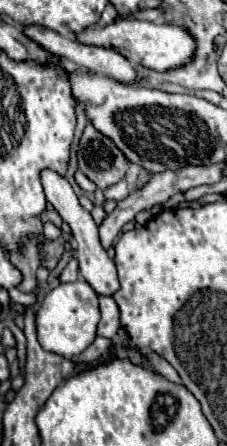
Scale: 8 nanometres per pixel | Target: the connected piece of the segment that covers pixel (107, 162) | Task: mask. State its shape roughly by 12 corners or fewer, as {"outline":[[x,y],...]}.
{"outline":[[92,123],[80,139],[80,171],[106,189],[130,161]]}

